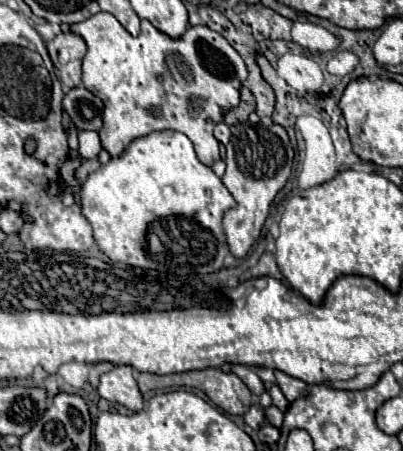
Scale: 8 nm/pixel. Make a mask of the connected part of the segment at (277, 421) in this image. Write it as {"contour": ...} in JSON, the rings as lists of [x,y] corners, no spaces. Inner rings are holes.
{"contour":[[[274,405],[266,407],[266,409],[264,409],[264,415],[266,415],[266,419],[270,421],[270,425],[274,425],[274,427],[282,427],[284,413],[282,413],[278,407],[274,407]]]}

